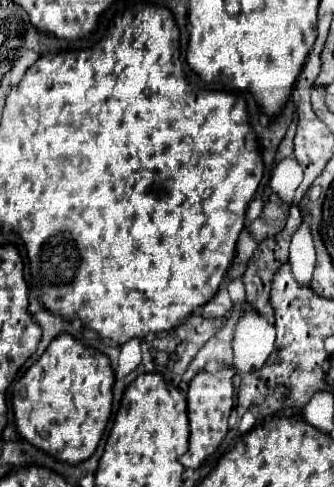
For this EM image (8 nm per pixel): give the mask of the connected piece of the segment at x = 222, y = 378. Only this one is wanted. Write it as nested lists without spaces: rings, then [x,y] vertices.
[[[223,370],[223,372],[199,372],[191,382],[187,390],[187,416],[189,416],[189,450],[179,458],[179,462],[185,468],[199,468],[199,464],[211,456],[221,440],[227,434],[227,422],[229,414],[233,408],[233,370]]]

